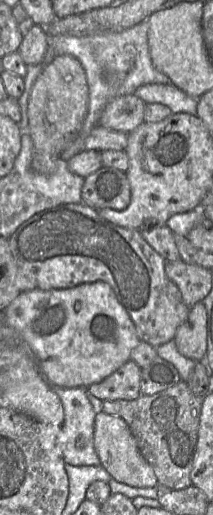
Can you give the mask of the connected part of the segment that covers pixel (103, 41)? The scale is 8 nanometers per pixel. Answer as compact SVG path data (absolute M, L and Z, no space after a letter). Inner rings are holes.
M147 19L141 23L125 29L121 32L102 32L92 36L77 37L76 35L60 34L50 37L50 50L45 54L43 61L44 66L48 65L56 56L71 55L79 60L81 63L87 79L89 97L88 97L88 111L82 127L75 133L68 141L65 149L61 153L61 159L68 161L73 156L84 150L86 138L91 131L99 125L99 120L105 106L114 98L124 95L133 95L135 91L144 85L148 84L171 84L169 78L163 73L155 69L152 64L149 45L148 45L148 29L149 24ZM126 72L127 76L122 81L108 81L107 73Z

